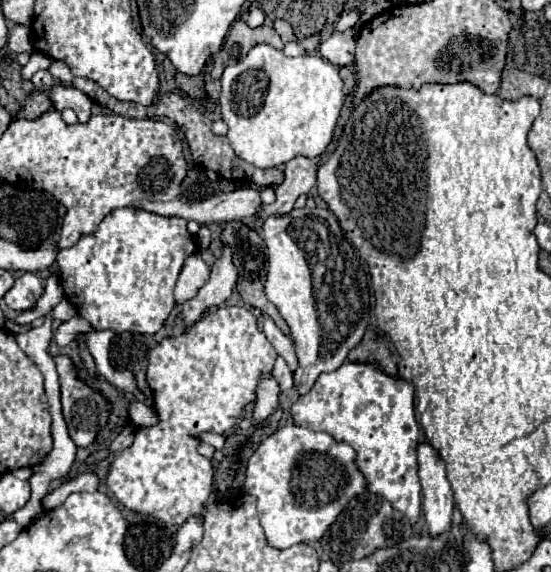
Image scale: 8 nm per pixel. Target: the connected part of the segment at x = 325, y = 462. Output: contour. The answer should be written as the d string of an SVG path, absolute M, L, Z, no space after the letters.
M287 424L267 436L247 462L245 492L257 498L267 542L277 550L321 540L349 502L365 490L367 482L357 468L357 452L347 442L295 424Z

